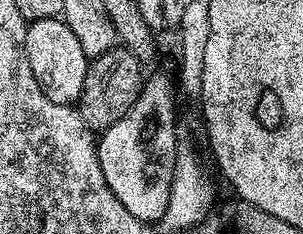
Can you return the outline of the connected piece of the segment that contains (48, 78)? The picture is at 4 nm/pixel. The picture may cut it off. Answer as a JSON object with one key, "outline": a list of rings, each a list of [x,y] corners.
{"outline":[[[33,19],[27,24],[28,36],[24,48],[30,61],[30,69],[46,97],[55,103],[75,104],[86,81],[86,69],[90,60],[82,51],[81,42],[74,37],[63,19]]]}

